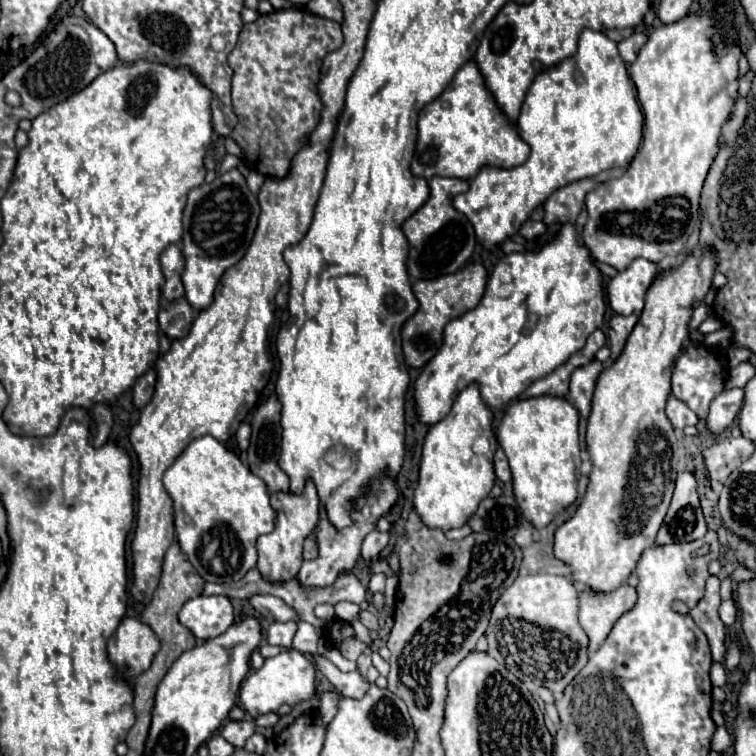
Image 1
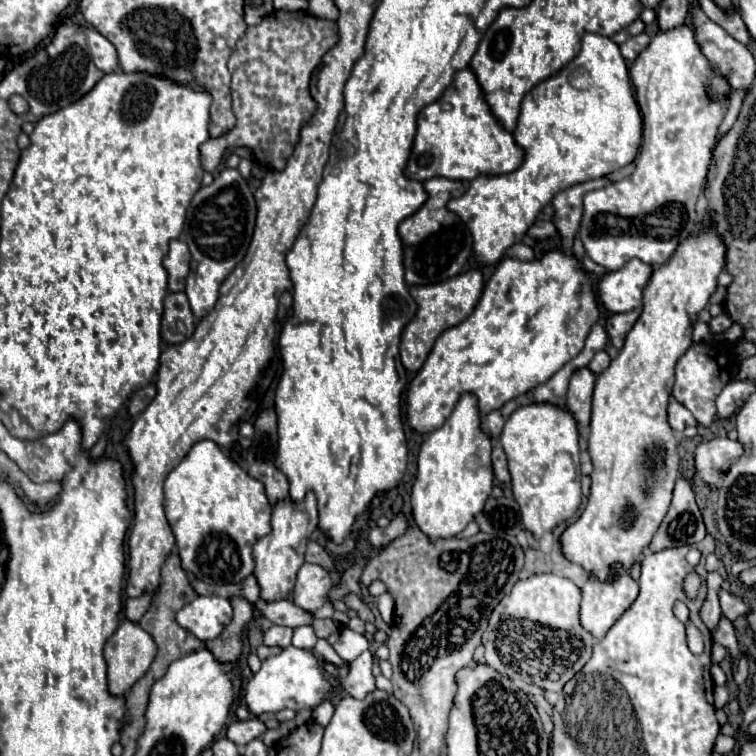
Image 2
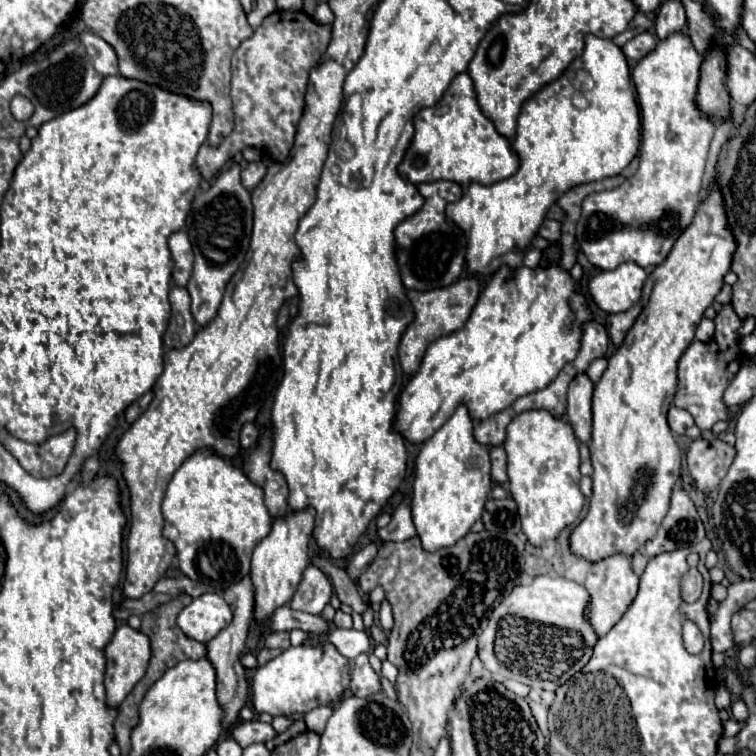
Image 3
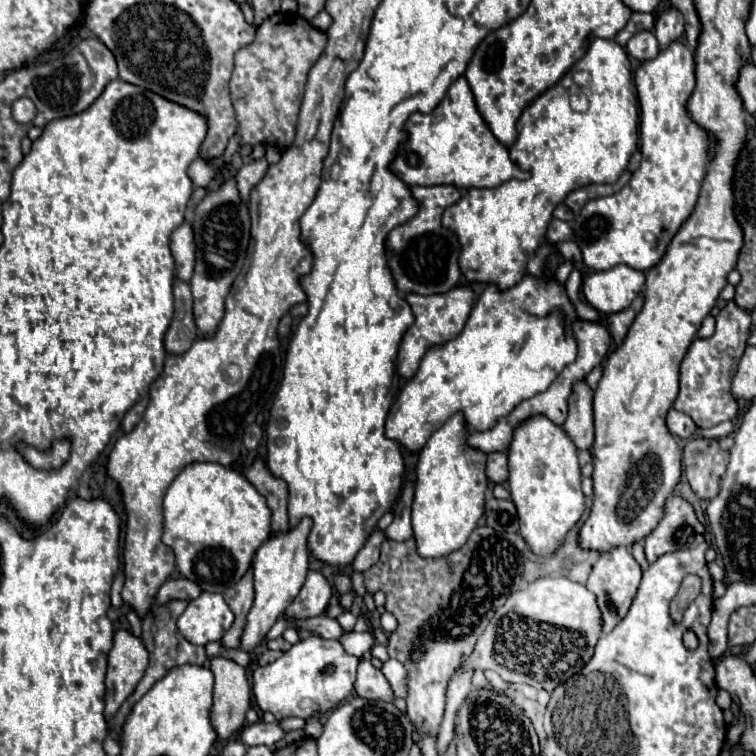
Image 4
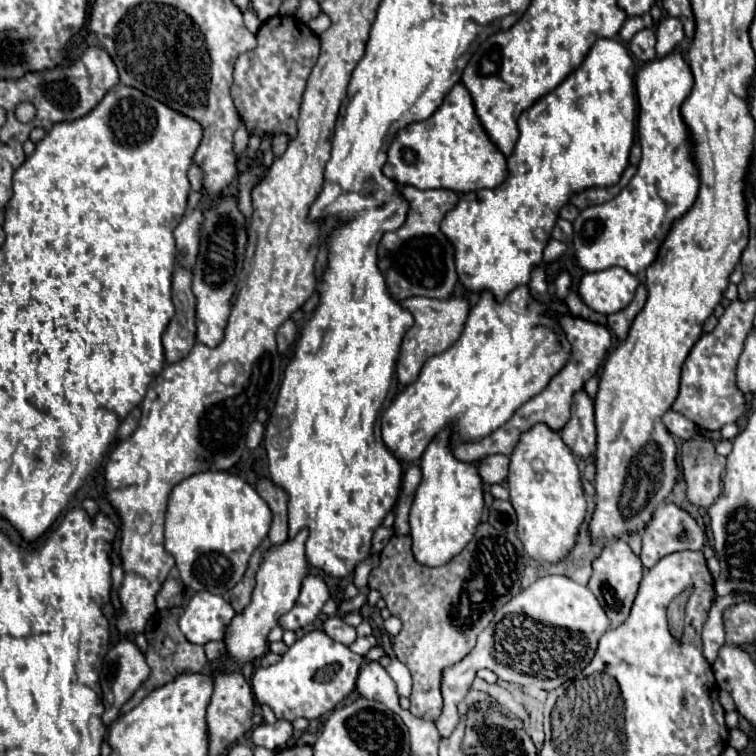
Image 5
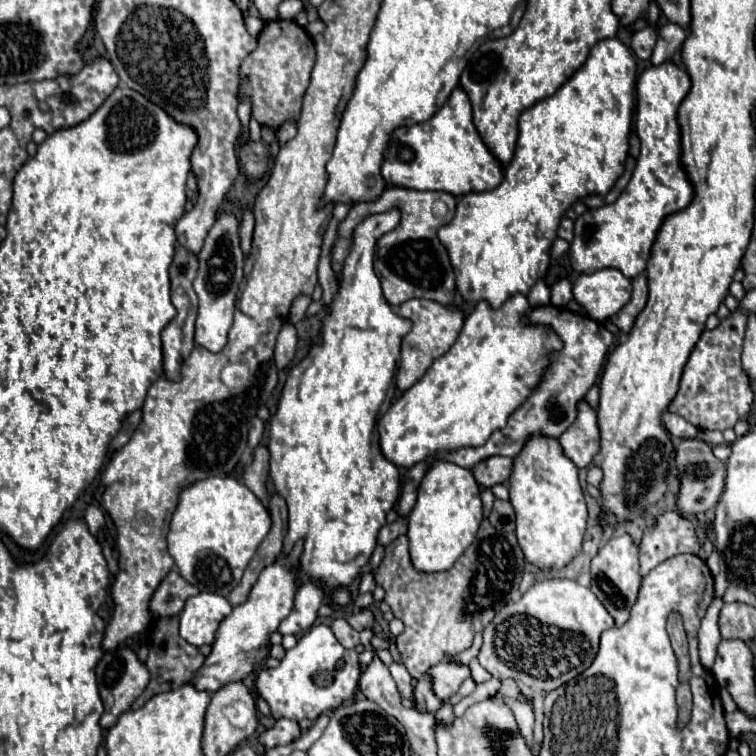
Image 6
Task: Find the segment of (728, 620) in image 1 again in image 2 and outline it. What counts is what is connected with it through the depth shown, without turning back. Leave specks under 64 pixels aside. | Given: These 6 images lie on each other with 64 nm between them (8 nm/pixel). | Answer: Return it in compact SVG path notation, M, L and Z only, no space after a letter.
M723 589L719 593L719 601L722 614L731 622L750 611L750 607L742 601L741 597Z

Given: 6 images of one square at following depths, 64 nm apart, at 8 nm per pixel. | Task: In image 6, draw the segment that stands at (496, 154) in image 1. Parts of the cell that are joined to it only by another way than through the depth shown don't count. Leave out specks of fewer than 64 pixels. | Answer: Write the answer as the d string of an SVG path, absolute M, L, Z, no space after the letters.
M456 88L448 102L426 122L396 128L390 134L384 164L380 168L386 184L412 190L442 190L452 196L492 190L502 182L502 166L490 154L472 122L472 106L464 90Z

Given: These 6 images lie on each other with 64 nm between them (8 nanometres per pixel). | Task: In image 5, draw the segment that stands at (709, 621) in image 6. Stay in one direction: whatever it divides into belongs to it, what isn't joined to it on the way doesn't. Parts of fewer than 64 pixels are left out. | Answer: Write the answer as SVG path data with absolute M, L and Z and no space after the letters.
M728 594L728 596L722 596L722 598L716 598L710 612L708 612L708 620L704 624L704 630L702 630L702 652L704 652L704 658L708 660L708 664L712 664L718 656L718 650L720 646L724 644L724 634L722 634L722 610L730 604L736 604L736 602L742 602L742 598L738 594Z

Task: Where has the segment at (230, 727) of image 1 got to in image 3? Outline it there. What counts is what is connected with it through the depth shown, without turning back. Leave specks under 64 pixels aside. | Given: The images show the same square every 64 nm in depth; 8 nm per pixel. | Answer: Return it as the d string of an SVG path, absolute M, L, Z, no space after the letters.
M252 720L252 722L238 722L232 728L232 738L242 746L250 746L256 742L268 742L272 738L276 738L278 732L272 728L272 724L264 724L260 720Z

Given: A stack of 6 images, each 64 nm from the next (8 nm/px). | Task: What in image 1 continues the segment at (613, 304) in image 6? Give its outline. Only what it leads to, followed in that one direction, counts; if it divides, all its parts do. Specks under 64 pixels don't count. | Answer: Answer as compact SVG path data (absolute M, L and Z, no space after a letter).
M636 258L626 270L610 278L606 286L606 298L616 314L638 314L644 306L644 294L658 276L658 264Z

